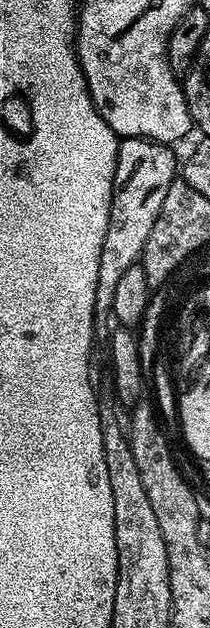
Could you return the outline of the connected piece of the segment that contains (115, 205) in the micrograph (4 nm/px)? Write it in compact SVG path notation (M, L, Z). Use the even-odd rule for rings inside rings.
M137 136L123 137L116 155L114 170L114 190L110 206L110 222L106 226L106 242L102 242L102 258L98 258L98 286L96 287L96 323L104 326L112 316L114 289L122 274L130 270L143 257L146 238L150 238L150 230L154 230L154 222L158 222L158 214L162 210L162 202L166 202L166 190L170 190L172 181L178 176L178 160L167 144L159 144L157 140L143 140Z

